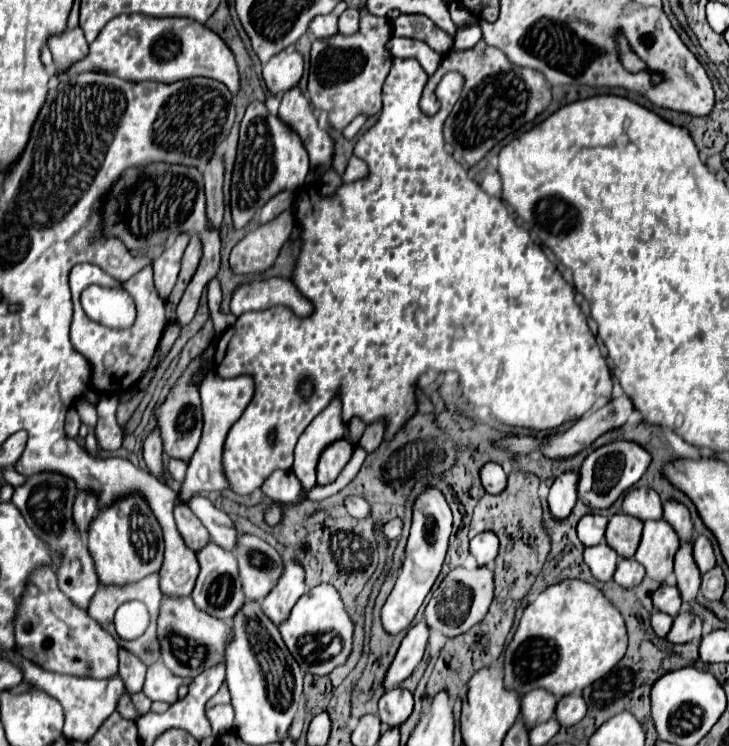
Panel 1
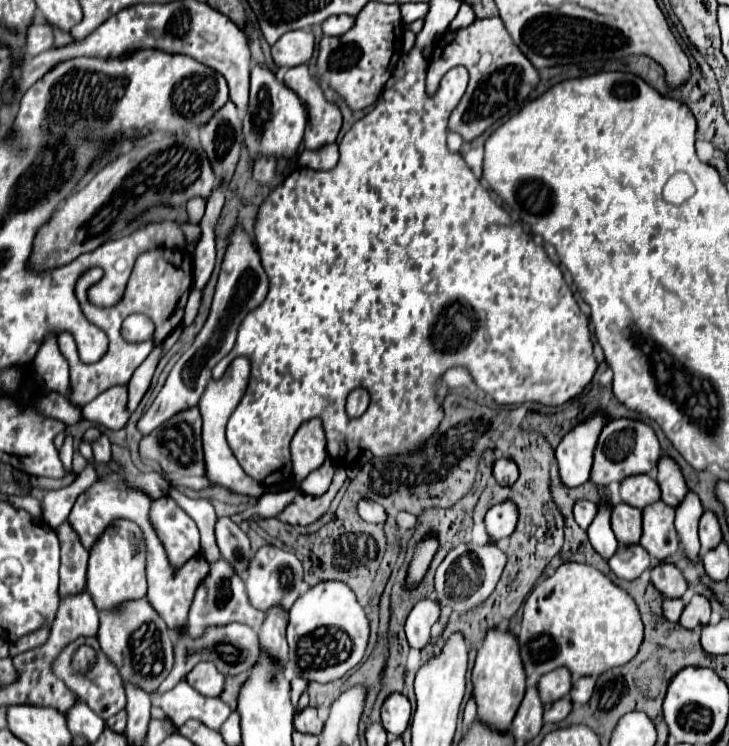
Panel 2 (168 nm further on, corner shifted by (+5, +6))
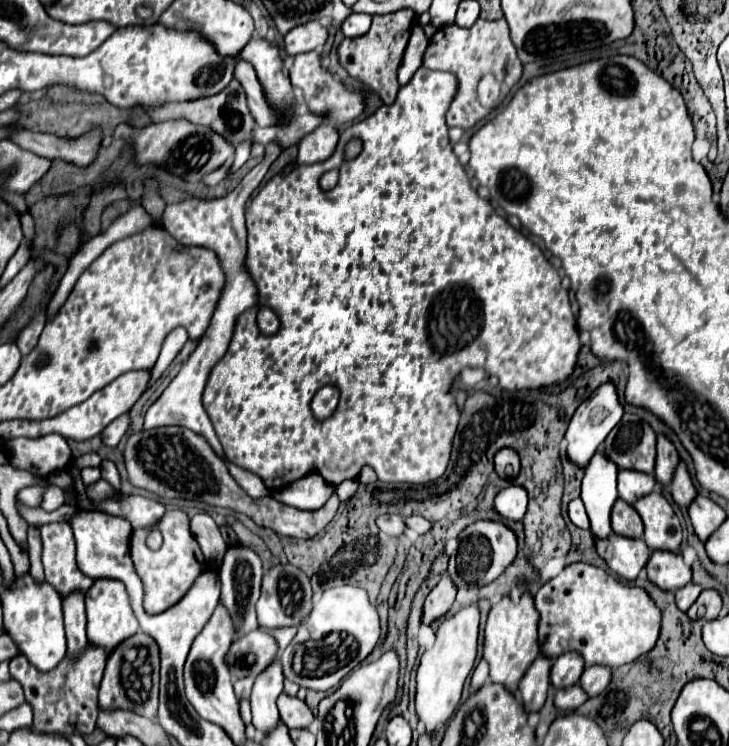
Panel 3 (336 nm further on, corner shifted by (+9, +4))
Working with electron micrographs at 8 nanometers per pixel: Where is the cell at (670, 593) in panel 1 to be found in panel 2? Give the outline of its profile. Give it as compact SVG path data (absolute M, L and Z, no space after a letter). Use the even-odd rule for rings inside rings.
M662 562L652 568L652 584L668 598L680 598L688 588L688 582L682 576L680 568L668 562Z

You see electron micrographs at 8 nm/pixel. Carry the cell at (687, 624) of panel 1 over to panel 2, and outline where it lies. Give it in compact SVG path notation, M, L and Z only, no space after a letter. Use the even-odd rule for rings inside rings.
M694 594L686 610L682 612L680 624L686 628L698 628L698 626L706 626L708 622L710 622L710 602L706 596Z

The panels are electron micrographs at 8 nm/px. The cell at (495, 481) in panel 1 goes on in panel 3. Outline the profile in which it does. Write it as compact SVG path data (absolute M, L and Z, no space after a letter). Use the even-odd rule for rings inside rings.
M502 448L498 450L498 454L494 456L494 470L502 480L514 480L520 472L520 460L518 454L510 448Z

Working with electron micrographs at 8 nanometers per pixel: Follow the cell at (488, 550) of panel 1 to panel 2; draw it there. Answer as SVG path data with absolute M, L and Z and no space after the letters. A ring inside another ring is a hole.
M504 500L488 510L484 522L490 540L498 542L502 538L508 538L518 524L518 506L512 500Z

